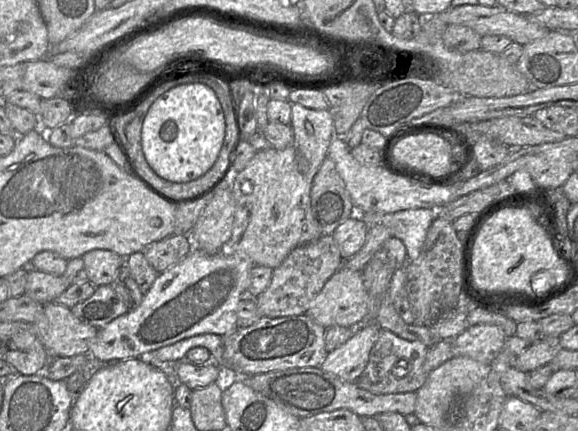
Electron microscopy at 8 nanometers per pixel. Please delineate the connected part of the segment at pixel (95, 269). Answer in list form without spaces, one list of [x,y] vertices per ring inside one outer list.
[[[95,249],[82,256],[88,275],[88,281],[94,286],[112,284],[117,278],[125,258],[104,249]]]

